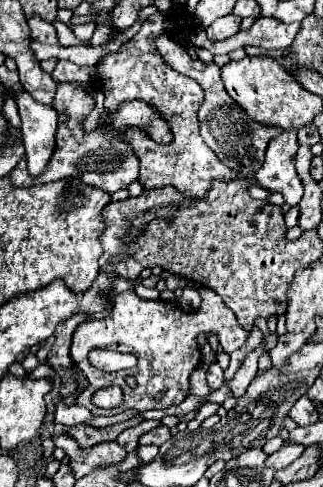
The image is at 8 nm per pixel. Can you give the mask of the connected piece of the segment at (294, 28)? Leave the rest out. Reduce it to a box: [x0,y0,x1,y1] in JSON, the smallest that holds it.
[189,17,300,55]

